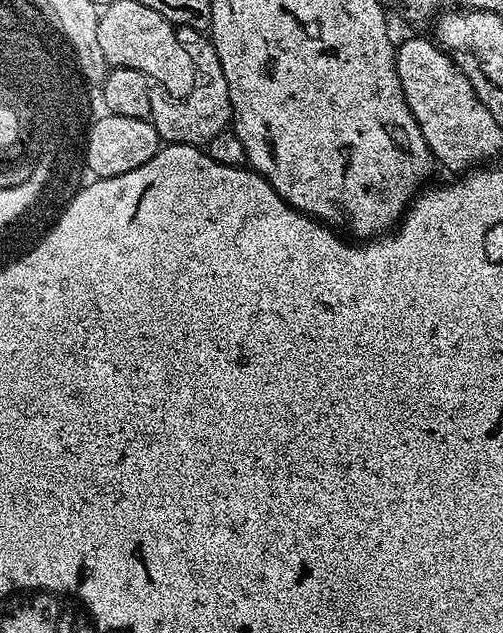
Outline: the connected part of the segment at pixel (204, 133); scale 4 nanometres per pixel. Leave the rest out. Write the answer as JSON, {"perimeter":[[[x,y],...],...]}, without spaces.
{"perimeter":[[[177,27],[179,45],[187,49],[191,61],[195,65],[195,85],[191,93],[181,99],[166,95],[164,90],[154,89],[151,93],[151,113],[149,119],[157,136],[166,144],[191,143],[208,145],[211,137],[230,126],[233,118],[231,97],[227,89],[227,77],[223,77],[223,65],[219,65],[219,53],[215,53],[212,38],[208,34],[190,27]]]}

